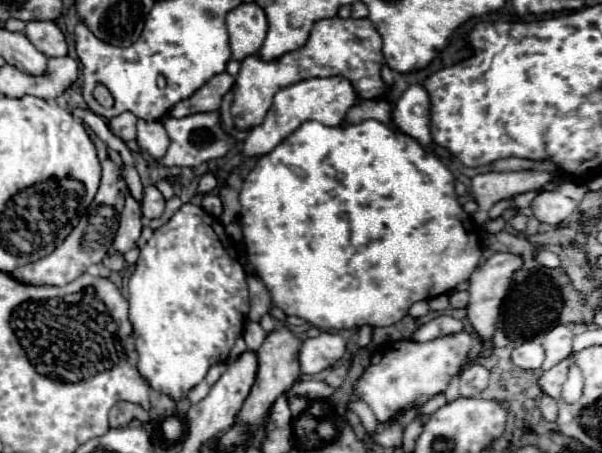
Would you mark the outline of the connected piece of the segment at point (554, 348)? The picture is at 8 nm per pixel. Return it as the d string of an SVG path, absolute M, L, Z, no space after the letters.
M558 325L552 331L548 331L544 335L544 351L546 351L546 359L542 363L542 371L554 367L558 361L566 359L572 353L572 331L566 325Z

